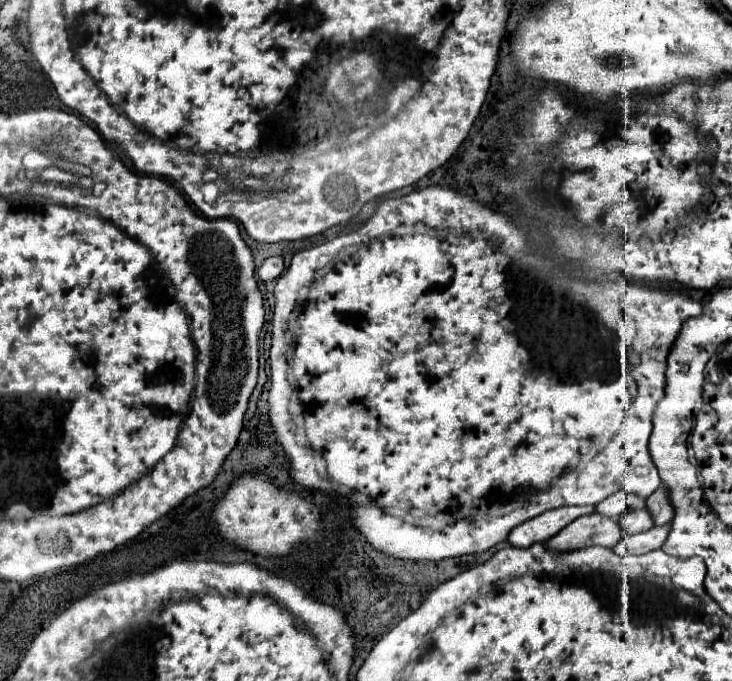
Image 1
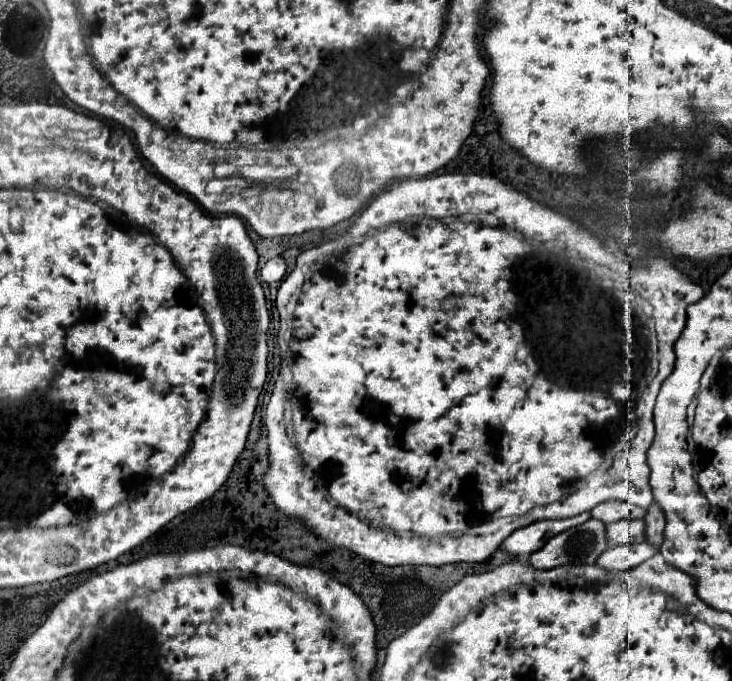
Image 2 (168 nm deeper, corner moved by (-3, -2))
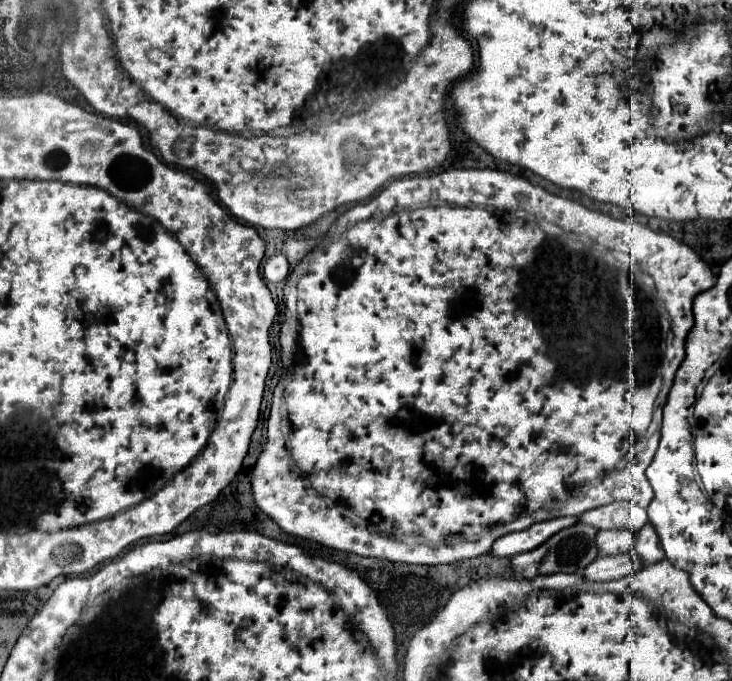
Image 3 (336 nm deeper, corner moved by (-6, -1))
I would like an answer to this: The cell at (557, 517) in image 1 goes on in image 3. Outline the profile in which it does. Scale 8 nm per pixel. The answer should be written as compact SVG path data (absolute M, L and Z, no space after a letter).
M557 517L557 519L549 519L549 521L541 521L541 523L533 523L529 529L519 531L519 533L509 533L501 539L495 541L491 553L497 557L513 557L517 553L525 553L525 551L533 551L537 549L541 543L545 543L551 535L555 535L557 531L575 525L579 521L579 517Z

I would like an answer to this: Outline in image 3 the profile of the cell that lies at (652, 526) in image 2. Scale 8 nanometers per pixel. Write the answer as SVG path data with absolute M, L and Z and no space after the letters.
M651 523L641 527L641 531L637 533L637 543L635 543L633 555L641 555L641 561L645 565L657 563L657 561L661 561L665 557L663 547L659 545L659 537L657 537L657 533L655 533Z

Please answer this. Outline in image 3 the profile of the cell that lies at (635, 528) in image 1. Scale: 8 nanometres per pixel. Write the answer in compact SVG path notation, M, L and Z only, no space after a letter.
M609 529L597 533L597 545L601 555L629 553L635 547L635 535L627 529Z

